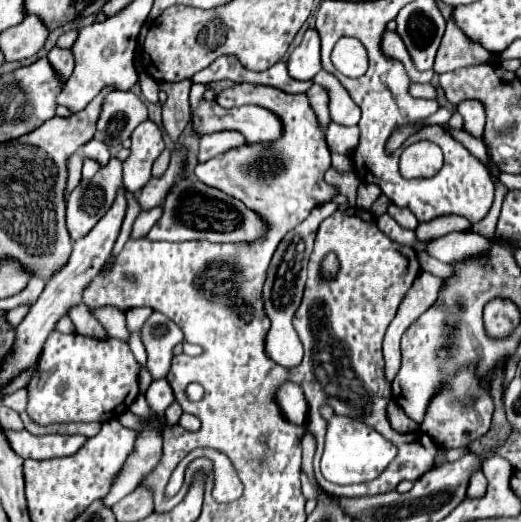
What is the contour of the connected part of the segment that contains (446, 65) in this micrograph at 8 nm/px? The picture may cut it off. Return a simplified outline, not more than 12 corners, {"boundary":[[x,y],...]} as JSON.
{"boundary":[[449,18],[435,72],[487,64],[493,56]]}

